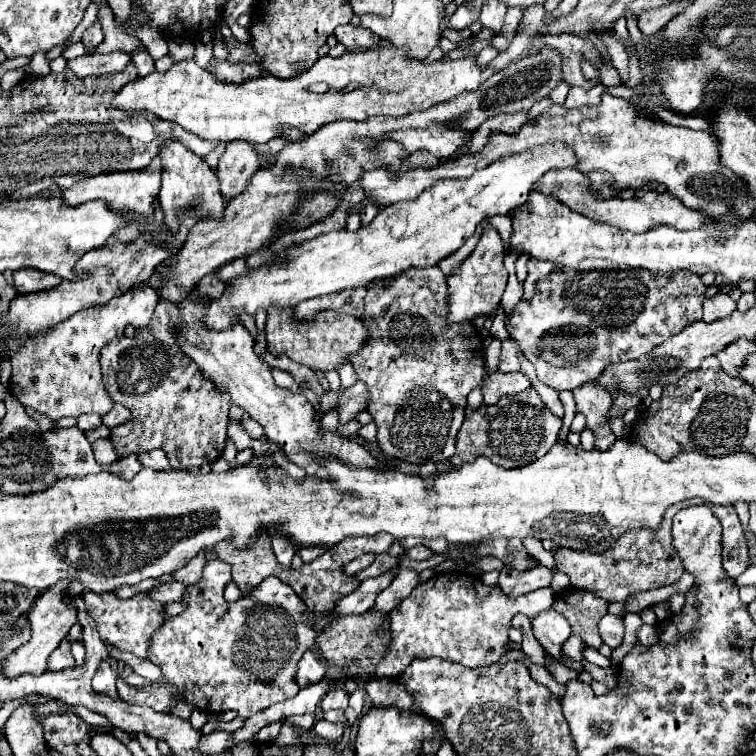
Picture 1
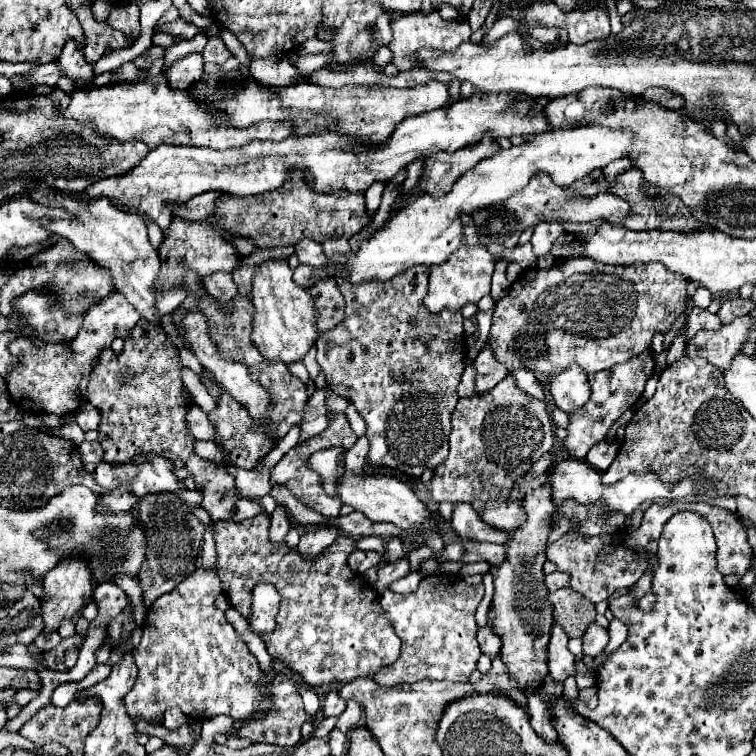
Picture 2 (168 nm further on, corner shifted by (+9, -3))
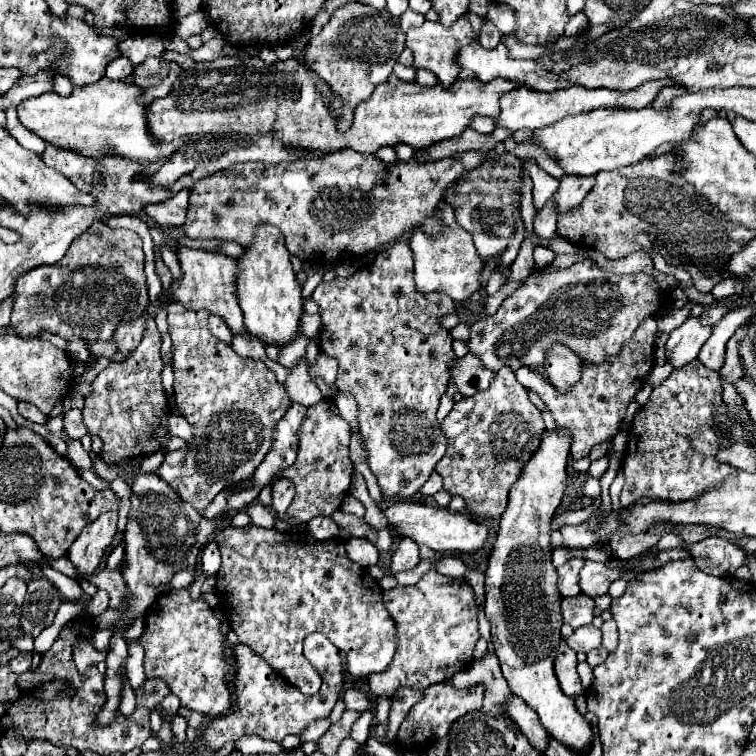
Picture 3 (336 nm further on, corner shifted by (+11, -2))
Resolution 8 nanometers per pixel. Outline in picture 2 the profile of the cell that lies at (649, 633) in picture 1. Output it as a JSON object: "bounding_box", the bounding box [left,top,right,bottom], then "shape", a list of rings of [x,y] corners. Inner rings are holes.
{"bounding_box":[606,619,628,653],"shape":[[[612,619],[608,625],[608,635],[610,635],[610,643],[606,645],[606,653],[614,653],[628,637],[628,627],[620,621],[620,619]]]}

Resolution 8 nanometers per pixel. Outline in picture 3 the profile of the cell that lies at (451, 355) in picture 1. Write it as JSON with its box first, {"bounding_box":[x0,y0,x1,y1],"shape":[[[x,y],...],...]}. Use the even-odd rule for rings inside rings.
{"bounding_box":[312,240,456,500],"shape":[[[404,240],[394,242],[392,246],[388,246],[386,250],[382,250],[374,262],[366,268],[360,268],[352,278],[334,278],[330,282],[320,282],[320,286],[314,290],[312,300],[320,306],[320,316],[322,316],[322,330],[318,336],[318,344],[320,350],[332,358],[338,360],[338,378],[336,378],[336,386],[342,392],[350,392],[358,404],[358,422],[360,422],[360,434],[366,442],[366,450],[368,450],[368,464],[372,474],[378,480],[378,486],[382,488],[384,498],[396,498],[396,500],[408,500],[414,494],[420,492],[422,484],[430,478],[430,474],[434,472],[436,464],[440,462],[440,458],[444,456],[446,450],[446,436],[440,430],[440,424],[436,420],[436,410],[440,404],[440,398],[446,392],[448,386],[448,364],[456,358],[452,352],[452,338],[448,334],[448,330],[444,330],[438,324],[438,316],[444,316],[448,312],[454,312],[454,301],[443,293],[430,293],[428,295],[420,294],[412,282],[412,278],[404,278]]]}

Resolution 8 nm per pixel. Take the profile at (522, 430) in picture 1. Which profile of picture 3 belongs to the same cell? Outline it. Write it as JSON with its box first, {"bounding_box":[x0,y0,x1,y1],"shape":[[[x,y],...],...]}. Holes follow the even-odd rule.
{"bounding_box":[436,368,546,520],"shape":[[[500,368],[490,388],[456,402],[440,428],[448,438],[446,454],[436,466],[436,472],[444,478],[444,490],[452,496],[462,496],[472,516],[480,520],[500,518],[512,484],[540,446],[546,430],[542,412],[528,400],[526,388],[516,380],[514,372]]]}

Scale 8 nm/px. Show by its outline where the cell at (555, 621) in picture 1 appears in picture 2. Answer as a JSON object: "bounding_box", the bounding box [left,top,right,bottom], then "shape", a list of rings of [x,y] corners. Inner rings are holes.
{"bounding_box":[548,625,574,681],"shape":[[[560,625],[550,629],[550,643],[548,643],[548,669],[556,681],[564,681],[574,671],[574,655],[568,651],[568,635]]]}

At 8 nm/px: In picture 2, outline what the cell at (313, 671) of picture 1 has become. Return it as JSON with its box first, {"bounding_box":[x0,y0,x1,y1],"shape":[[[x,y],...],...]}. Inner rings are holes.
{"bounding_box":[238,677,310,747],"shape":[[[274,677],[274,683],[268,685],[266,693],[272,697],[272,707],[276,711],[268,709],[266,717],[246,723],[238,733],[242,737],[248,737],[254,743],[272,743],[272,745],[280,745],[280,747],[294,747],[296,743],[300,743],[300,727],[302,727],[302,723],[310,719],[302,709],[302,697],[298,693],[298,685],[290,683],[288,677]]]}

